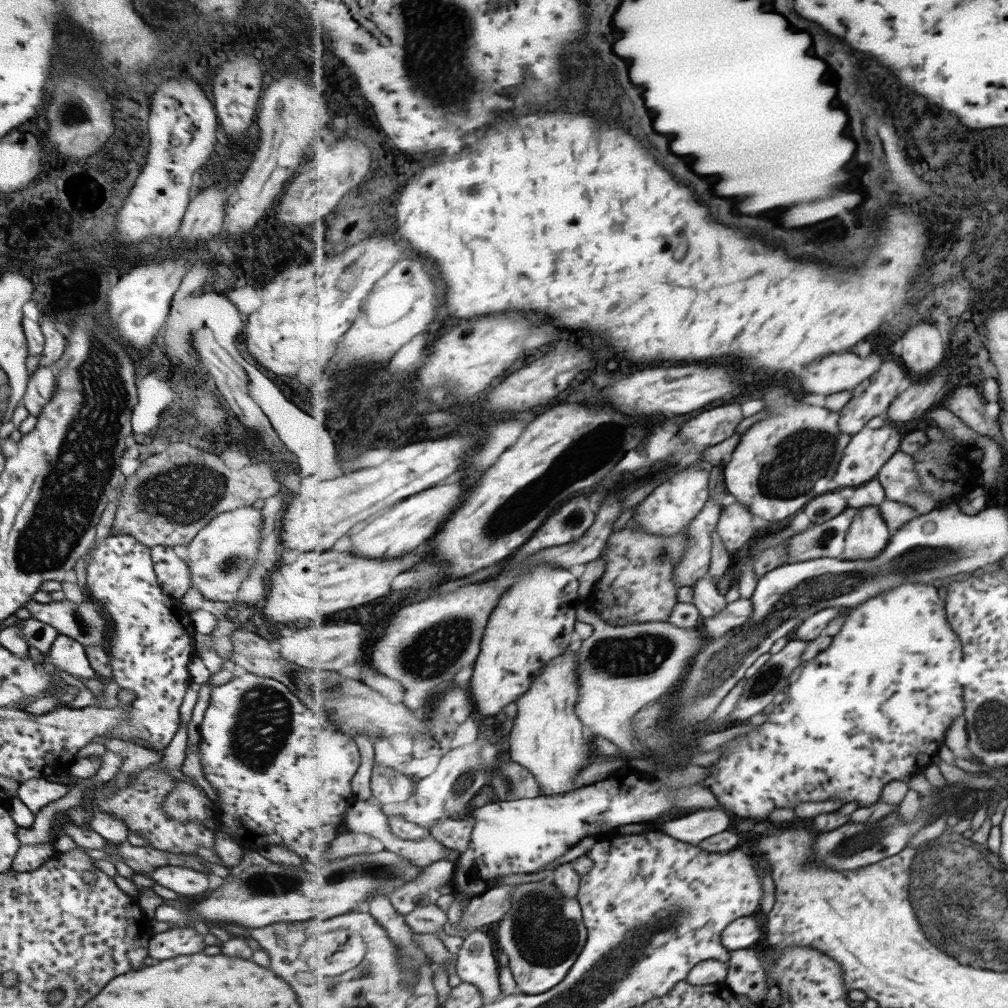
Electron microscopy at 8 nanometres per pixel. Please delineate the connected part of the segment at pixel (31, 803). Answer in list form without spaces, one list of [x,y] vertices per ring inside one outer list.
[[[30,778],[18,786],[15,796],[35,814],[42,806],[66,796],[70,787],[69,782],[49,782],[44,778]]]

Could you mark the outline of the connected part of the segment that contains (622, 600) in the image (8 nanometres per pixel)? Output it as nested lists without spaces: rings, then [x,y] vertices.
[[[632,519],[628,521],[622,529],[615,531],[609,537],[606,552],[601,556],[605,562],[604,573],[592,592],[589,605],[610,625],[627,626],[632,622],[648,623],[670,620],[674,608],[679,603],[677,602],[677,592],[680,587],[673,568],[677,567],[686,555],[690,541],[689,532],[691,530],[687,527],[673,536],[656,535],[640,527]]]

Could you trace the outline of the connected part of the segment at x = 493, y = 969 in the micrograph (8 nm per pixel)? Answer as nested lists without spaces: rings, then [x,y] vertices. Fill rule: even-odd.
[[[485,928],[463,936],[456,957],[456,972],[461,982],[474,984],[485,998],[498,1000],[502,997],[499,970],[493,940]]]

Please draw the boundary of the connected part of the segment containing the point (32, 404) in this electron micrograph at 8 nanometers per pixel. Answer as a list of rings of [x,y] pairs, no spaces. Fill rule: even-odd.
[[[38,366],[31,377],[28,378],[26,390],[21,403],[28,414],[37,416],[42,412],[43,406],[49,402],[49,398],[55,392],[56,378],[49,367]]]

